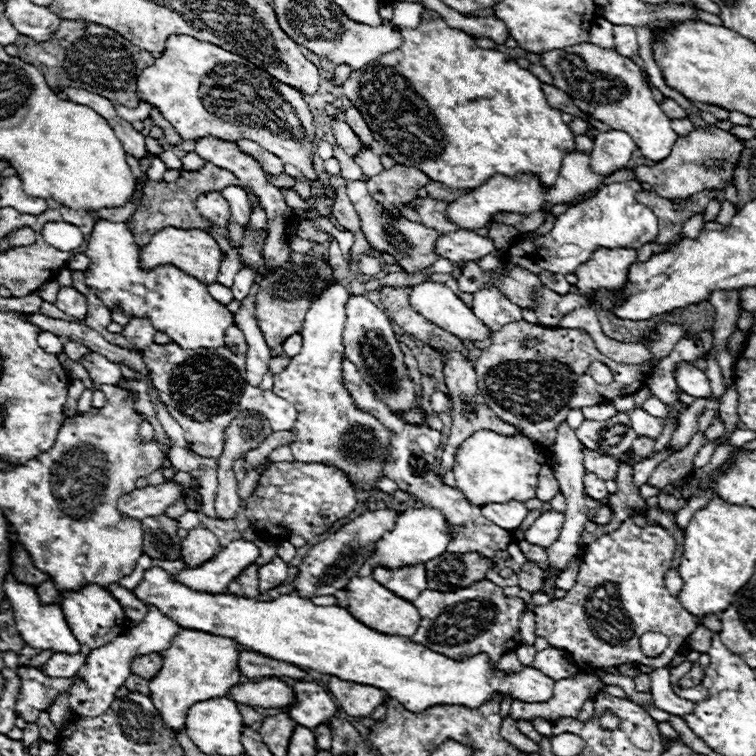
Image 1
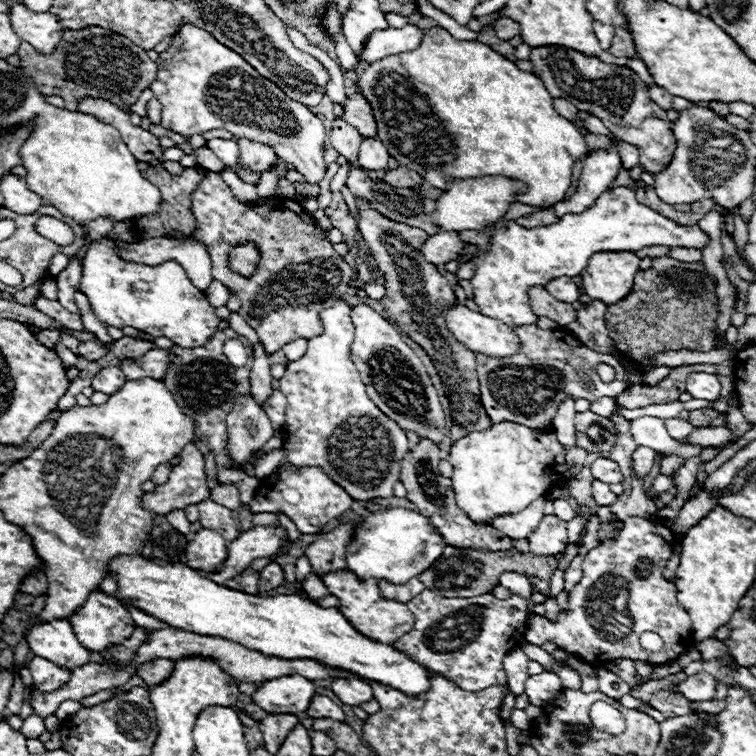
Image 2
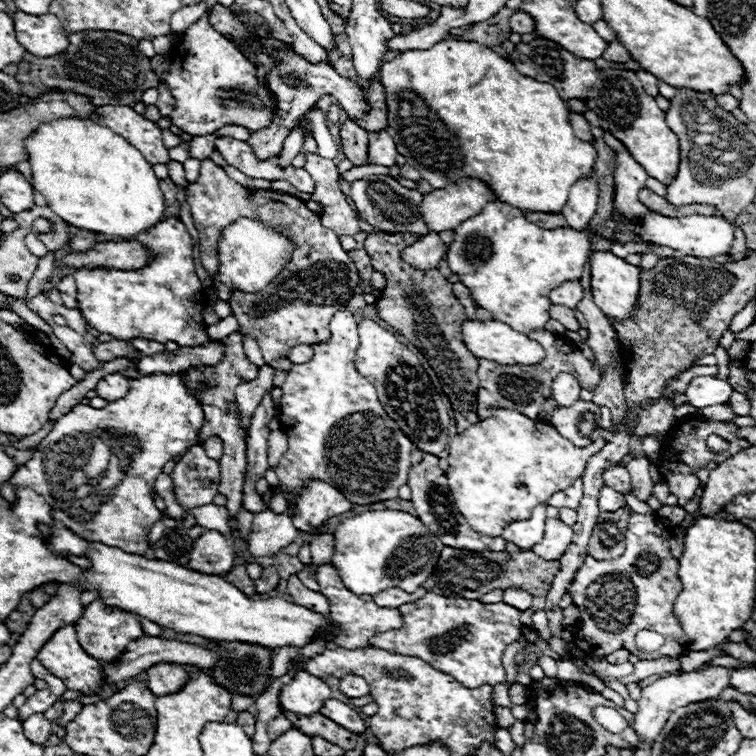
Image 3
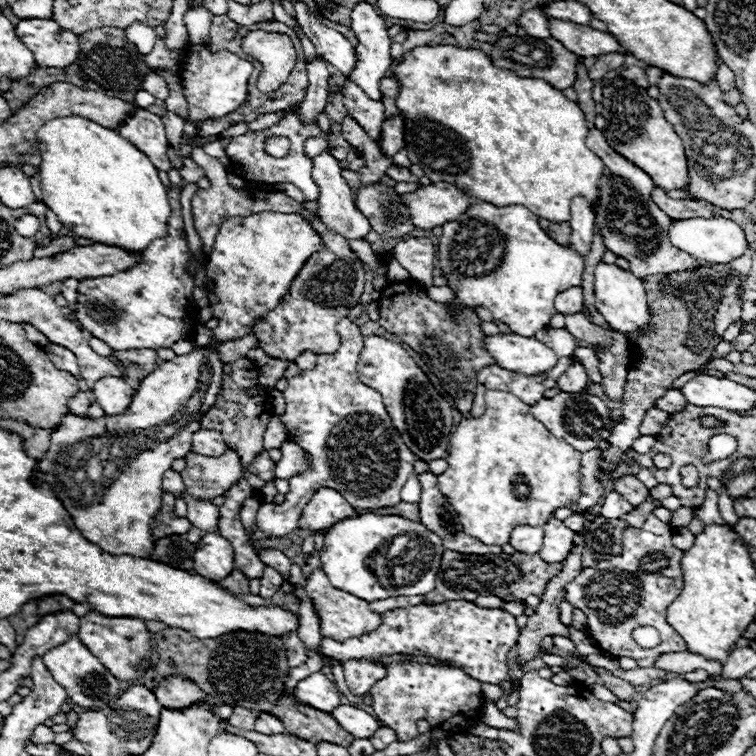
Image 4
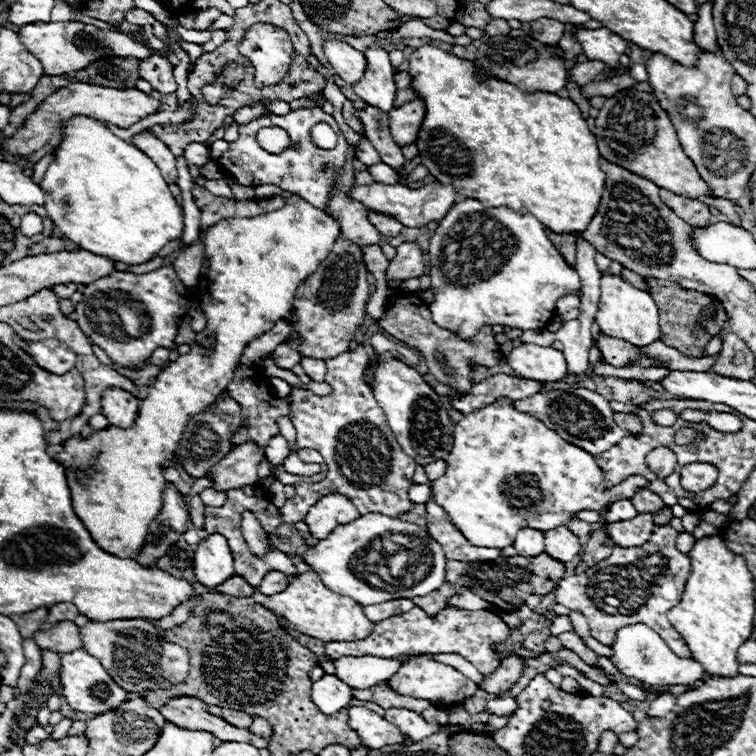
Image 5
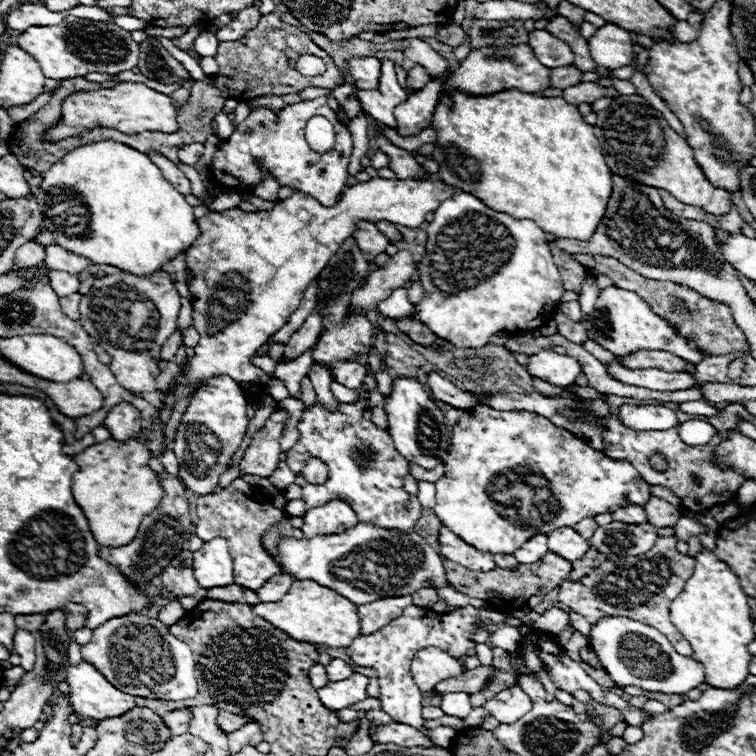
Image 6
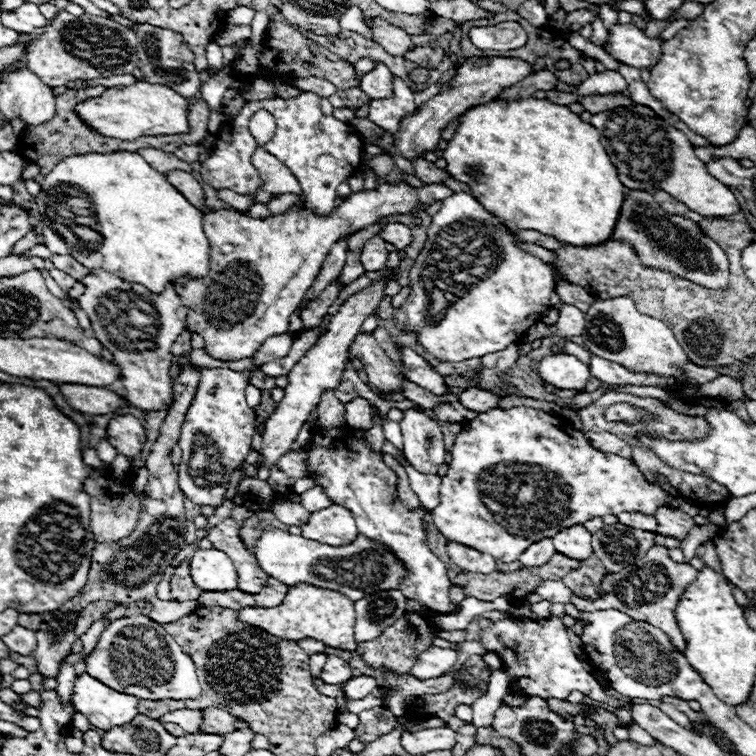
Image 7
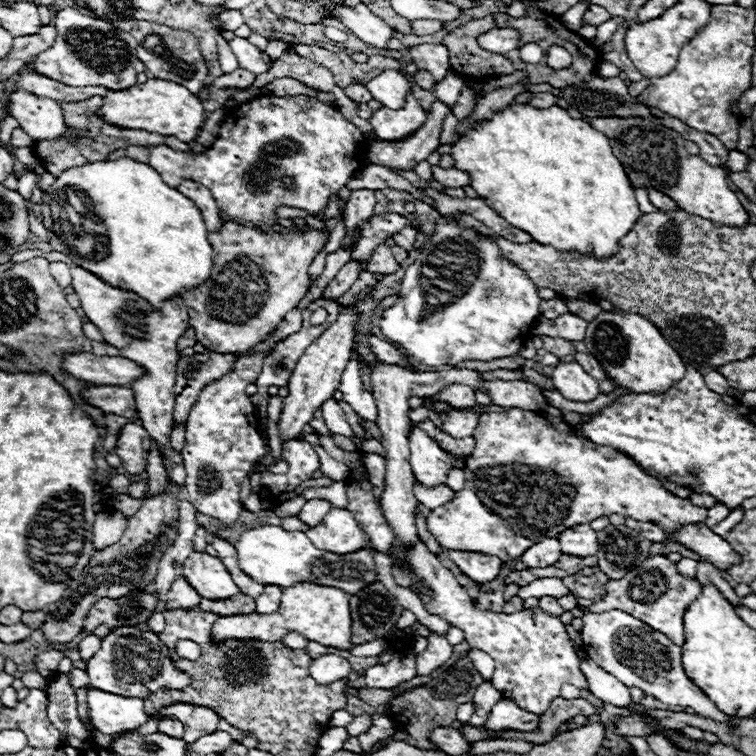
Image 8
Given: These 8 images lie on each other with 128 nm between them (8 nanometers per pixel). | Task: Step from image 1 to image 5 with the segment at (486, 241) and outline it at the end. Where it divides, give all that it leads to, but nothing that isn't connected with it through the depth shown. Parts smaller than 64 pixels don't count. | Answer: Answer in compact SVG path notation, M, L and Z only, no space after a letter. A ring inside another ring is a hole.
M404 242L398 248L398 254L394 260L390 260L386 278L400 278L400 280L408 280L408 278L420 278L426 274L428 264L424 258L424 250L414 244L414 242Z

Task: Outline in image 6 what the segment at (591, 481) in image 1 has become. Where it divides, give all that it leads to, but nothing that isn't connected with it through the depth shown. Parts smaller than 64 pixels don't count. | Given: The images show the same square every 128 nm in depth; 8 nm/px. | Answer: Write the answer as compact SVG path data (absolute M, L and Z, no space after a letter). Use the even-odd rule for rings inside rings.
M626 506L626 508L618 508L616 512L612 512L612 520L614 522L626 522L626 524L642 524L648 522L646 520L646 512L640 506Z

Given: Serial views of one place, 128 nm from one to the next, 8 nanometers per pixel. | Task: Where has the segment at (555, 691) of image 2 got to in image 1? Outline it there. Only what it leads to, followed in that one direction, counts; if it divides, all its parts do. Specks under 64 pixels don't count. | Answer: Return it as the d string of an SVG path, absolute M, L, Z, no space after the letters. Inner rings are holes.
M150 568L146 570L142 582L134 588L134 594L144 600L144 604L154 604L166 612L182 628L232 638L246 650L294 664L304 670L316 670L342 680L376 686L410 712L422 712L424 708L436 704L478 708L490 702L494 694L502 694L502 698L510 696L512 702L548 702L554 696L554 680L532 666L524 666L520 672L504 672L490 662L488 654L454 660L412 642L406 636L386 636L376 632L356 620L346 608L318 608L310 600L302 600L296 590L272 602L246 600L230 594L214 596L192 592L184 584L174 582L172 574L162 568Z

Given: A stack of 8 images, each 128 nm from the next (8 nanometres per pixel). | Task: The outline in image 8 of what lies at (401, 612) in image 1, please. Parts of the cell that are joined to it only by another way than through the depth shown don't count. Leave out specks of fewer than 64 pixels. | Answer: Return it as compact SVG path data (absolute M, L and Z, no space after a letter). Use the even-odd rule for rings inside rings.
M298 582L290 588L284 588L282 592L282 602L280 602L280 608L278 612L274 614L258 614L258 612L252 612L252 614L234 614L234 616L220 616L212 628L214 632L214 638L218 640L224 640L224 638L254 638L254 640L266 640L266 642L278 642L282 640L282 636L286 636L288 632L298 632L300 636L306 636L306 640L314 640L322 646L330 646L330 648L340 648L340 650L352 650L354 644L350 642L352 638L352 620L350 620L350 604L348 604L348 594L338 590L338 588L332 588L332 586L318 586L318 584L312 584L312 582Z

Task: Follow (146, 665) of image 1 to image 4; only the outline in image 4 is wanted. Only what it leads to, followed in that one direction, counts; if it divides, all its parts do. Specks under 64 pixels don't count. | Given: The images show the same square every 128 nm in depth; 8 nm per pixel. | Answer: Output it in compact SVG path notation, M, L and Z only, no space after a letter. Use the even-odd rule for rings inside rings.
M168 676L154 690L156 700L166 708L184 708L198 700L204 700L204 692L192 680L184 676Z

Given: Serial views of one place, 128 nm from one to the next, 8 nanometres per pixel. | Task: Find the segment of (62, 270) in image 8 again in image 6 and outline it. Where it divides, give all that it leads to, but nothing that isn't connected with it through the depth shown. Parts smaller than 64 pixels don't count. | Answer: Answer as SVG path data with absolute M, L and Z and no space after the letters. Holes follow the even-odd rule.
M56 270L56 272L50 274L50 286L52 286L54 292L58 292L58 296L62 298L62 296L68 296L68 294L78 292L80 282L78 282L76 276L72 276L72 274L68 274L68 272Z

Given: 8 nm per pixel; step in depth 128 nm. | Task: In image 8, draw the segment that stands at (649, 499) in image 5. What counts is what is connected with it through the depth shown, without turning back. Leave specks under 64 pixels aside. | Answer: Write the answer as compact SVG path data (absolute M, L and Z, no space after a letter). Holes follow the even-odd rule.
M704 522L680 526L674 532L674 536L688 550L694 550L696 554L704 556L710 564L714 564L720 570L728 570L728 566L740 560L740 556L730 548L730 544L726 544L722 536L714 534Z

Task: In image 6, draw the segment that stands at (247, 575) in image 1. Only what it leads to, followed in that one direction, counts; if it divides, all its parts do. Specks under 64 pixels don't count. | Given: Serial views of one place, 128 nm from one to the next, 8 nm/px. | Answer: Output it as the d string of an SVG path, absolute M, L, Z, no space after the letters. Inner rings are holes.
M228 584L222 588L210 588L206 598L212 600L226 600L226 602L240 602L240 604L258 604L258 596L254 590L242 588L238 584Z

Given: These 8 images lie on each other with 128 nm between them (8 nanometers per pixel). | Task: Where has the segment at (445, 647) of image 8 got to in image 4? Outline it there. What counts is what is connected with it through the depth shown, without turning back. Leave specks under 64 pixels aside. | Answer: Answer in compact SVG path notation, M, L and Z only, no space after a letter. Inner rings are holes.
M402 654L380 656L374 658L374 662L382 662L386 668L386 676L370 688L370 696L374 700L374 716L382 722L382 726L388 726L396 732L398 742L408 742L418 736L418 720L426 720L432 724L432 728L448 734L468 732L482 720L482 684L466 676L462 670L422 662L406 662Z

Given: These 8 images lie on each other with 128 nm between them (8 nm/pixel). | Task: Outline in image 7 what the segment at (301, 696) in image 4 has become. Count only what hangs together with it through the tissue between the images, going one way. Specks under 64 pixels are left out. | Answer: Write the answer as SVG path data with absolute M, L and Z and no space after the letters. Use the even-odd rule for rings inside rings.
M354 676L340 684L340 688L348 700L362 700L376 688L376 680L370 676Z

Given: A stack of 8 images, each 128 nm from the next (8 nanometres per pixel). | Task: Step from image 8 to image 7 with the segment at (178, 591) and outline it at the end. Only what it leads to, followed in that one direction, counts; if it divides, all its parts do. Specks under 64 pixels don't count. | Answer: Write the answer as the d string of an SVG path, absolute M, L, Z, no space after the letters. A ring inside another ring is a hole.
M188 560L182 562L174 574L172 574L172 580L170 580L170 590L172 590L172 598L178 600L178 602L184 602L184 600L198 600L198 596L202 594L202 590L194 584L192 576L190 576L190 564Z

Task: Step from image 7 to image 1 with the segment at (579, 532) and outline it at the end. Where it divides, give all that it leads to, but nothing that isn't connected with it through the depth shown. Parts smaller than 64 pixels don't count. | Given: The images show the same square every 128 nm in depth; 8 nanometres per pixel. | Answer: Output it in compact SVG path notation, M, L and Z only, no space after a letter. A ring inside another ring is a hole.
M548 510L544 512L528 530L526 530L526 540L530 544L536 544L536 546L542 546L542 548L548 548L558 536L560 536L560 529L565 521L565 515L562 512L554 512L554 510Z

